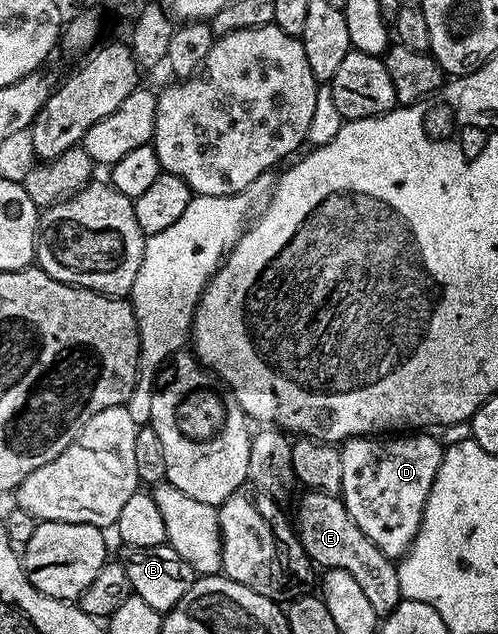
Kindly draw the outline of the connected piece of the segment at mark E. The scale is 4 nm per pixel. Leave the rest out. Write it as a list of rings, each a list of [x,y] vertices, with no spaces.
[[[307,490],[304,495],[299,502],[299,511],[296,512],[295,518],[293,514],[293,525],[298,533],[299,543],[303,545],[303,551],[307,553],[308,558],[316,567],[323,566],[322,568],[327,570],[349,572],[349,576],[353,576],[353,580],[357,580],[358,586],[365,591],[369,604],[373,604],[373,612],[377,612],[380,616],[393,612],[393,608],[397,608],[397,604],[404,601],[399,583],[398,565],[387,558],[385,552],[381,552],[381,548],[377,548],[377,544],[373,544],[373,540],[369,540],[369,536],[365,536],[361,528],[357,528],[357,524],[353,524],[353,516],[349,516],[342,497],[326,494],[320,490]]]

